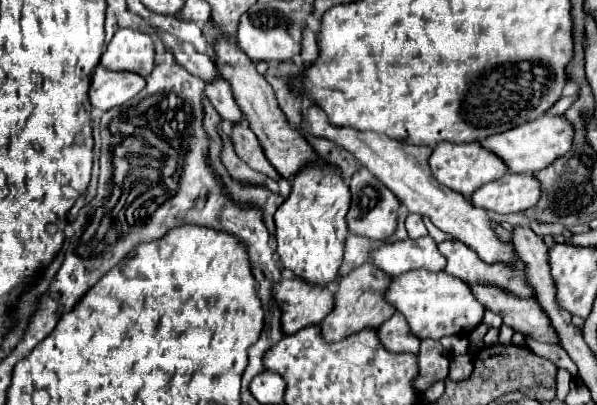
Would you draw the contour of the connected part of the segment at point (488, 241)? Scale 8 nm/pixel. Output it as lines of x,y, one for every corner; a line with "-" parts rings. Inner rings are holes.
318,106
308,108
306,122
308,122
308,126
306,124
302,124
302,126
310,134
324,136
324,138
336,142
338,146
346,148
348,152
352,152
362,162
362,166
366,166
384,186
388,186
398,196
398,200
408,208
408,212
428,216
436,228
440,228
448,236
456,238
458,242
470,246
482,262
504,264
508,268
516,266
516,252
514,252
512,244
500,240
498,234
494,234
486,210
478,210
478,208
470,206
470,200
466,200
462,194
442,186
430,174
430,168
426,166
426,162
428,162
426,158
432,152
430,148
404,144
400,140
392,140
392,138
388,138
384,134
376,134
376,132
366,134
366,132
358,132
354,128
336,128
328,122
326,114

